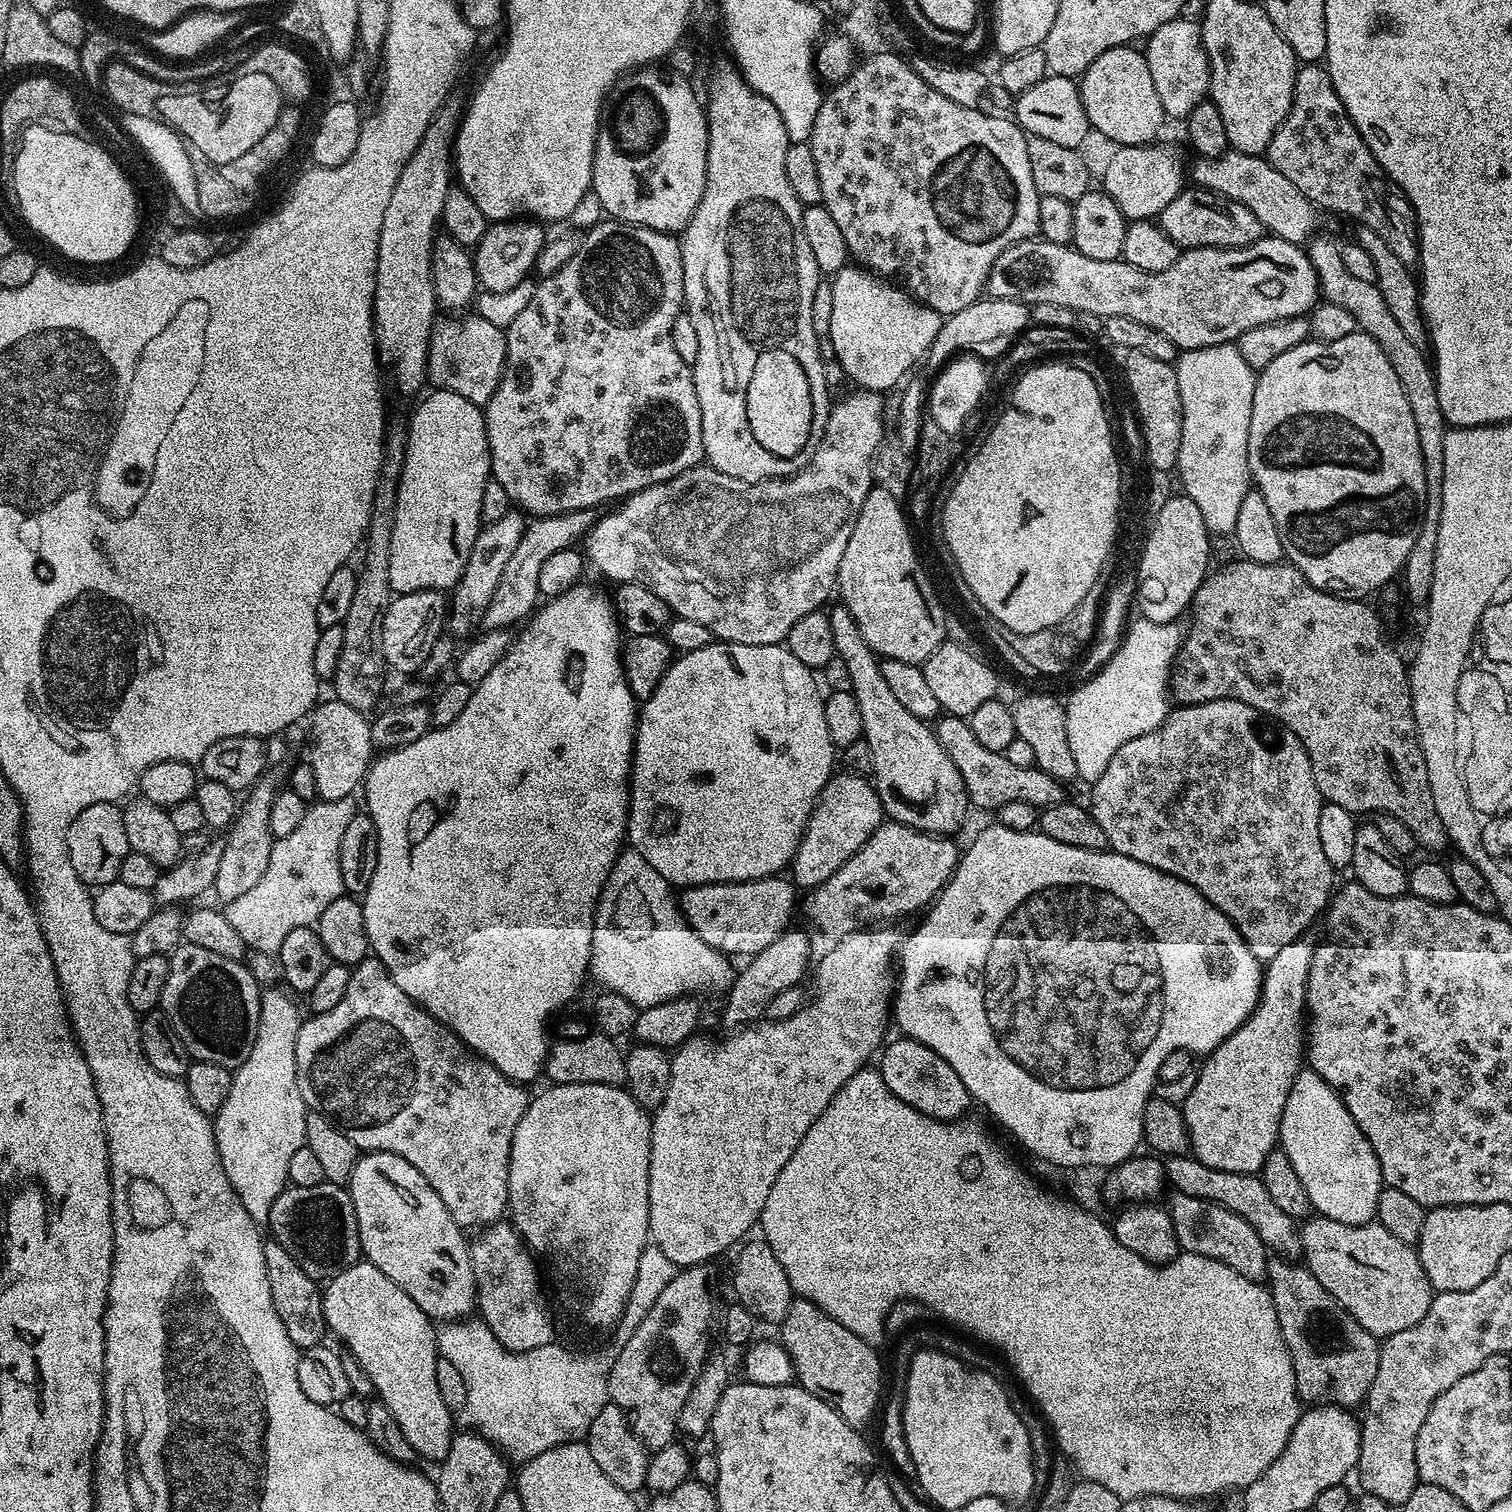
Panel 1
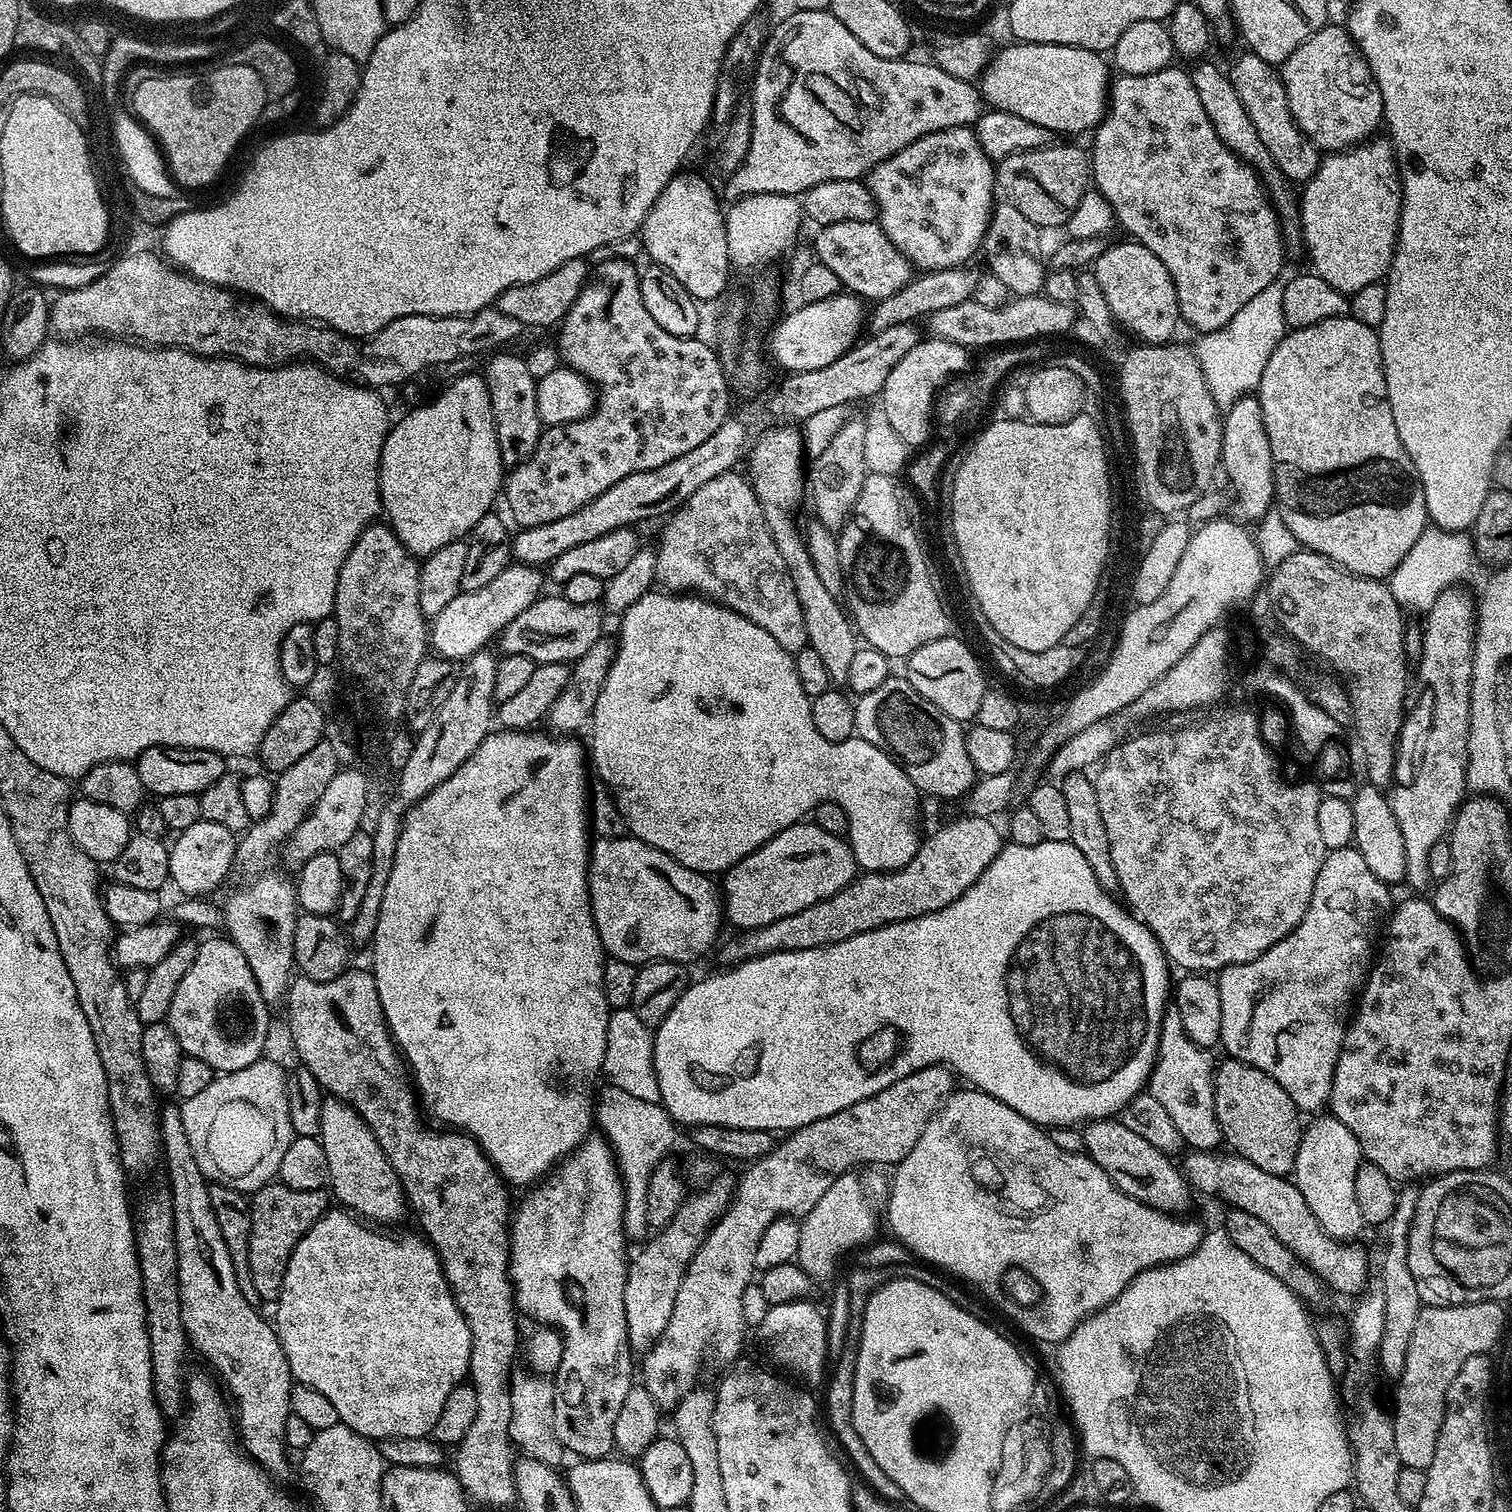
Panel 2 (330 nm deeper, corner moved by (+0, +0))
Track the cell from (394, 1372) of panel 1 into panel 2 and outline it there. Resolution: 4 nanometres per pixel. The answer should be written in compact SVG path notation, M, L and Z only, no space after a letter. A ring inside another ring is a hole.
M335 1210L325 1212L322 1218L318 1218L318 1222L314 1222L314 1226L310 1226L310 1230L298 1242L298 1246L294 1246L282 1278L280 1299L274 1304L276 1337L280 1340L282 1350L286 1354L286 1362L292 1371L293 1381L296 1384L310 1386L318 1390L318 1394L330 1398L334 1410L338 1410L340 1423L356 1430L368 1440L379 1442L390 1438L428 1436L438 1422L438 1414L442 1414L442 1405L446 1403L450 1390L454 1390L459 1384L468 1380L468 1367L472 1353L470 1326L462 1310L458 1310L456 1298L452 1294L452 1287L448 1285L448 1279L444 1276L444 1266L438 1254L423 1235L413 1231L414 1233L400 1232L397 1236L391 1236L388 1233L391 1231L377 1230L347 1211L336 1211L340 1212Z

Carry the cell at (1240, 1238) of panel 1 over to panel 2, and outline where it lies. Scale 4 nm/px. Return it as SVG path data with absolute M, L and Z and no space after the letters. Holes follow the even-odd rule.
M1118 1118L1091 1121L1083 1133L1084 1152L1094 1163L1102 1166L1102 1170L1106 1170L1122 1194L1130 1194L1130 1198L1160 1212L1183 1213L1183 1208L1188 1204L1190 1185L1183 1171L1177 1165L1176 1168L1172 1165L1173 1157L1162 1150L1154 1150L1146 1138L1122 1126Z

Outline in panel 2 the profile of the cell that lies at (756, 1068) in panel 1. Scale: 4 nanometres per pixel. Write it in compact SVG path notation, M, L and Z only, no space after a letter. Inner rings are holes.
M720 1176L717 1180L714 1179L707 1181L709 1184L705 1192L700 1192L697 1196L689 1195L671 1222L665 1228L659 1229L644 1244L649 1243L637 1256L635 1253L631 1257L624 1291L624 1314L628 1346L633 1353L643 1354L653 1348L656 1339L666 1330L670 1314L674 1310L674 1298L678 1294L678 1286L686 1274L688 1264L694 1254L698 1254L698 1246L702 1246L712 1225L719 1220L720 1215L728 1208L728 1203L732 1201L733 1177Z

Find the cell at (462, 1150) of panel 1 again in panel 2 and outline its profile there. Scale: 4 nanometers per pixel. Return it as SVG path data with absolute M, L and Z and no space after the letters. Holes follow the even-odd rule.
M349 970L342 973L338 978L334 978L330 982L318 982L307 978L293 979L286 997L286 1005L288 1004L288 1032L292 1035L292 1044L296 1047L296 1056L299 1063L306 1070L310 1070L310 1074L314 1074L314 1078L320 1087L324 1089L329 1097L338 1099L343 1104L350 1105L357 1114L360 1115L366 1122L366 1126L370 1126L370 1130L374 1134L374 1138L378 1138L378 1146L382 1146L382 1154L386 1154L386 1158L390 1162L390 1166L394 1166L394 1174L398 1174L400 1185L406 1197L406 1204L409 1209L416 1211L416 1220L420 1223L419 1231L423 1233L432 1249L438 1254L441 1264L444 1266L444 1276L448 1279L448 1285L452 1287L452 1294L456 1298L458 1310L462 1310L462 1314L466 1318L466 1322L470 1326L470 1338L472 1339L472 1353L470 1354L470 1366L468 1367L468 1380L472 1385L474 1394L478 1394L478 1418L474 1418L473 1425L466 1434L466 1438L462 1438L462 1442L455 1445L456 1465L454 1471L460 1484L463 1486L465 1493L477 1505L485 1504L488 1508L504 1508L507 1504L515 1505L516 1499L516 1483L514 1482L514 1445L510 1438L510 1414L512 1407L510 1406L510 1394L512 1393L512 1378L514 1369L512 1363L515 1362L516 1356L518 1360L518 1347L522 1338L516 1330L516 1316L518 1317L518 1309L516 1307L516 1297L512 1291L512 1278L508 1274L508 1249L510 1247L510 1204L508 1208L508 1192L505 1181L501 1180L499 1172L488 1161L484 1151L480 1148L478 1141L473 1140L471 1136L460 1130L440 1130L444 1132L435 1132L432 1128L427 1128L420 1121L422 1117L421 1109L418 1107L418 1096L414 1091L413 1081L410 1079L410 1073L404 1063L404 1057L401 1056L399 1048L392 1041L391 1034L388 1033L388 1023L384 1020L384 1011L382 1010L382 1002L378 998L378 986L376 985L376 977L371 971L355 972Z

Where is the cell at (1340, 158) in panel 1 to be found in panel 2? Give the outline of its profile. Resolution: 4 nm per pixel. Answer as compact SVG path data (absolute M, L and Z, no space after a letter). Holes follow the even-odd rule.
M1329 22L1320 28L1279 69L1282 82L1286 86L1286 102L1290 102L1290 114L1294 114L1294 122L1310 142L1320 149L1321 153L1342 152L1363 144L1365 140L1377 135L1376 127L1381 127L1384 118L1382 106L1382 90L1378 90L1378 82L1360 52L1360 47L1352 41L1347 27L1340 28L1335 22Z

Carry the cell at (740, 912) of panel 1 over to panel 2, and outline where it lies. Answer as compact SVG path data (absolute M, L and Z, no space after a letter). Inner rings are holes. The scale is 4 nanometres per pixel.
M637 836L593 839L588 853L588 897L605 953L611 959L637 966L651 964L653 960L691 965L691 960L698 959L715 942L720 920L722 924L722 896L712 880L711 875L682 866L670 854L642 842Z

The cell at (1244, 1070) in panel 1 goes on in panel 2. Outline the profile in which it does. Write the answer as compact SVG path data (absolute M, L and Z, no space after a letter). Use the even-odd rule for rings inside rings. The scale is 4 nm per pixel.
M1349 846L1347 848L1331 849L1328 855L1324 857L1322 870L1318 870L1318 882L1314 882L1314 894L1310 898L1310 906L1306 906L1306 914L1302 914L1302 922L1298 922L1295 930L1286 938L1282 938L1282 942L1270 946L1270 950L1266 950L1266 954L1262 954L1245 964L1226 966L1220 969L1215 977L1216 985L1218 986L1218 998L1222 998L1222 1034L1220 1035L1220 1044L1222 1048L1228 1051L1225 1053L1233 1060L1241 1060L1266 1074L1270 1074L1270 1078L1274 1078L1274 1082L1278 1082L1278 1086L1282 1086L1282 1090L1286 1090L1286 1094L1290 1094L1290 1098L1296 1100L1296 1106L1301 1113L1319 1113L1323 1109L1320 1107L1323 1104L1325 1107L1332 1099L1334 1070L1338 1066L1340 1052L1344 1049L1344 1034L1350 1023L1350 1013L1353 1011L1354 1001L1357 999L1358 993L1363 989L1365 979L1370 971L1370 961L1374 956L1374 945L1378 940L1376 927L1379 924L1381 927L1385 923L1386 917L1394 904L1394 899L1392 900L1392 896L1388 892L1391 892L1389 885L1382 883L1370 870L1370 866L1366 866L1366 861L1362 859L1362 854L1356 847Z

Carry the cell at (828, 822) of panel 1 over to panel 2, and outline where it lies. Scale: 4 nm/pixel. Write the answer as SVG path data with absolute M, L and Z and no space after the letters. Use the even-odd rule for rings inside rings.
M801 822L782 830L768 844L763 844L754 854L746 854L733 868L723 873L722 912L733 924L733 929L747 930L770 926L770 922L778 922L778 918L790 918L790 914L798 914L798 910L806 910L834 894L838 894L847 884L852 883L858 875L856 859L852 853L851 843L844 836L826 834L822 826L811 822Z

